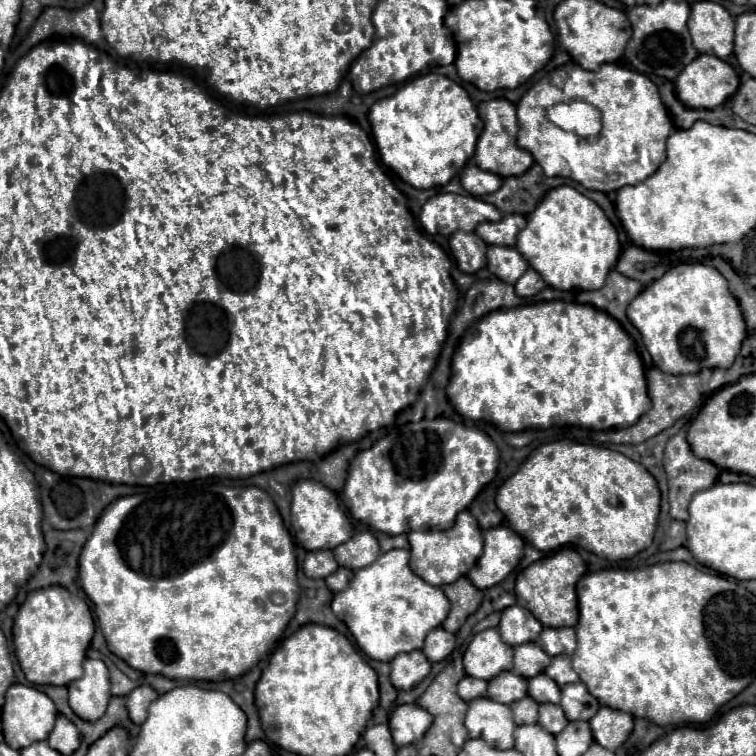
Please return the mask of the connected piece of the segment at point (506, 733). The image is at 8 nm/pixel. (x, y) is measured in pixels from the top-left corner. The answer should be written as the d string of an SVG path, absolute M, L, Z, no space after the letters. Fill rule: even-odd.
M475 698L469 702L465 716L465 728L469 738L483 738L489 746L499 750L513 748L513 712L509 706L493 702L491 698Z

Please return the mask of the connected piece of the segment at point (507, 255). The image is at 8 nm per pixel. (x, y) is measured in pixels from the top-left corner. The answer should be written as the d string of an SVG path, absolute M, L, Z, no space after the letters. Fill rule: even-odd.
M489 246L487 260L489 272L507 284L515 284L517 278L521 278L521 274L529 268L525 258L511 246Z

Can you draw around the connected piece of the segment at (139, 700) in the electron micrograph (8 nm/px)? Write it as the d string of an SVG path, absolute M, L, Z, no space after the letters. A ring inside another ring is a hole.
M139 686L127 696L127 714L133 724L145 722L149 704L157 698L157 692L151 686Z

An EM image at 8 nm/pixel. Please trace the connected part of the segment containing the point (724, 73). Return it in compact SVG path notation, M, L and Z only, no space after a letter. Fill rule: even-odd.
M699 54L675 80L677 98L689 108L717 108L737 88L735 70L711 54Z

